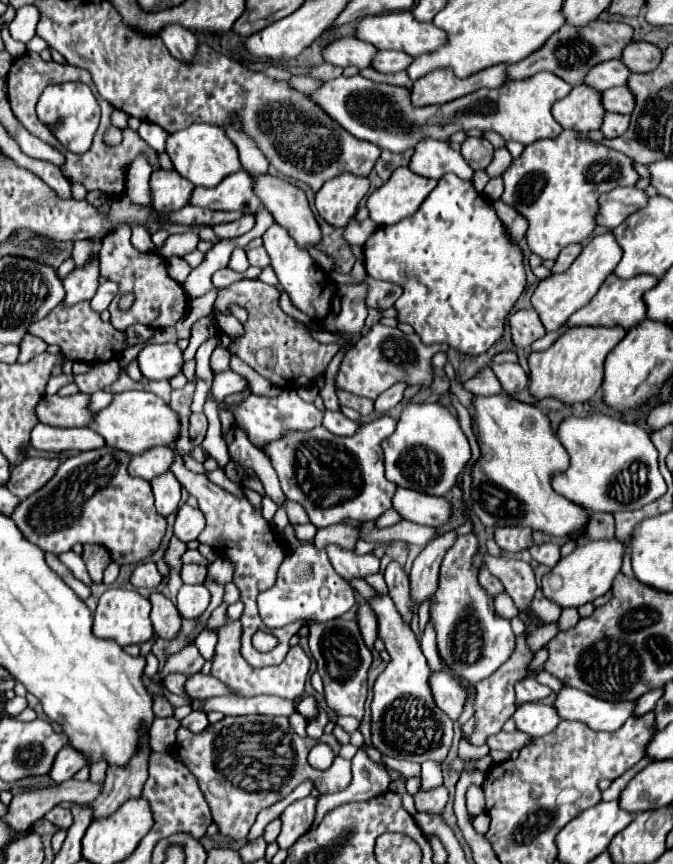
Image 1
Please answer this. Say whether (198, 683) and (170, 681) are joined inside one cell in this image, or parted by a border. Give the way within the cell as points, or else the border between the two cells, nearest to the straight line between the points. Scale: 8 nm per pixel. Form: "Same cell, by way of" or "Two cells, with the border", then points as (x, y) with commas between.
Two cells, with the border (188, 677), (187, 683), (185, 684), (185, 690), (187, 691), (187, 695), (189, 698)

